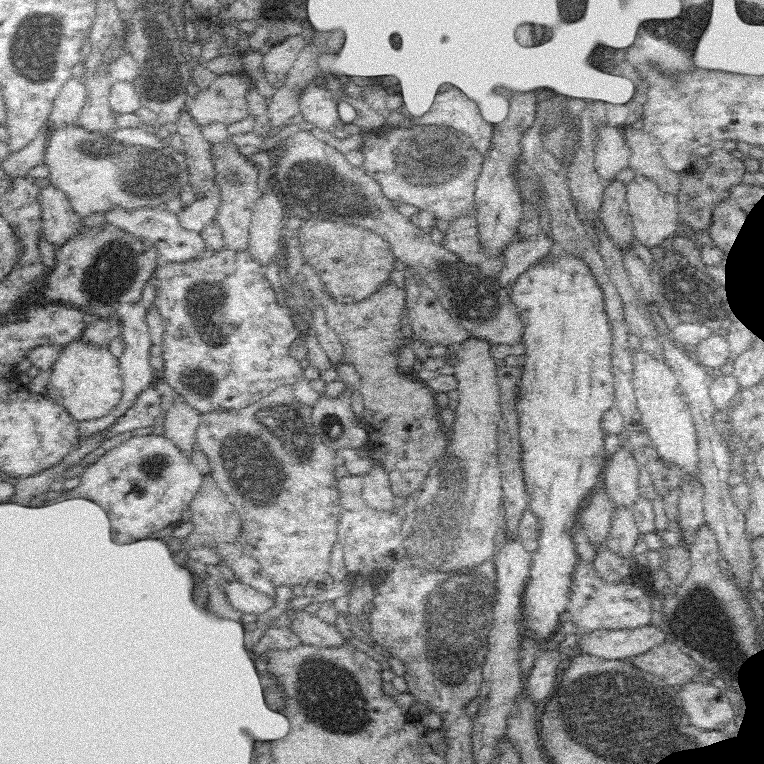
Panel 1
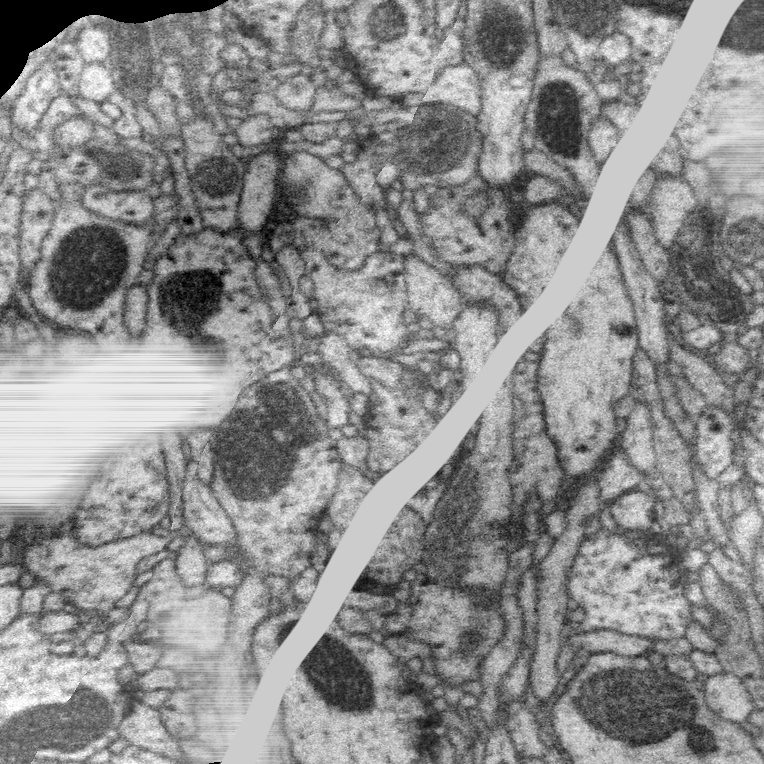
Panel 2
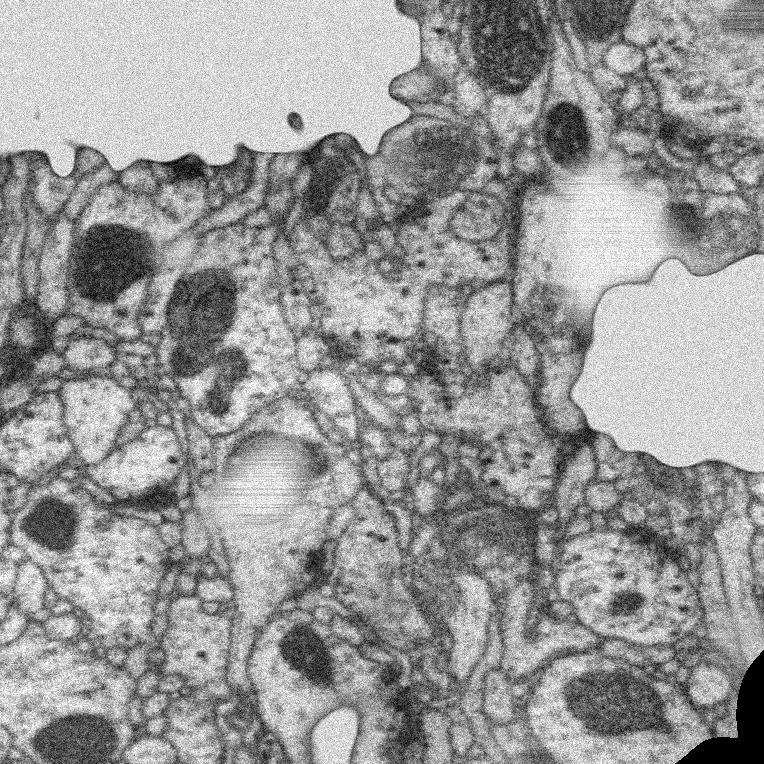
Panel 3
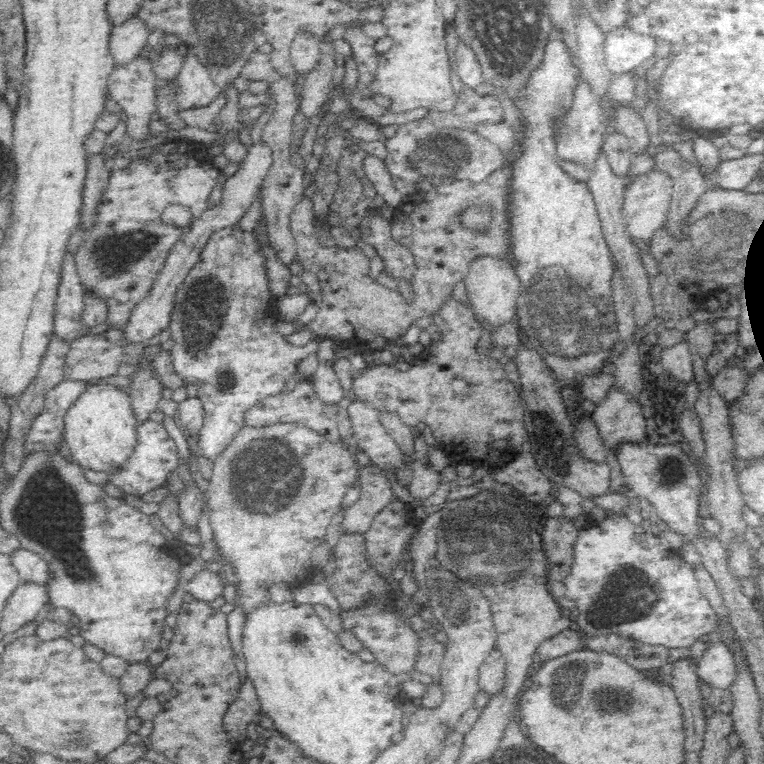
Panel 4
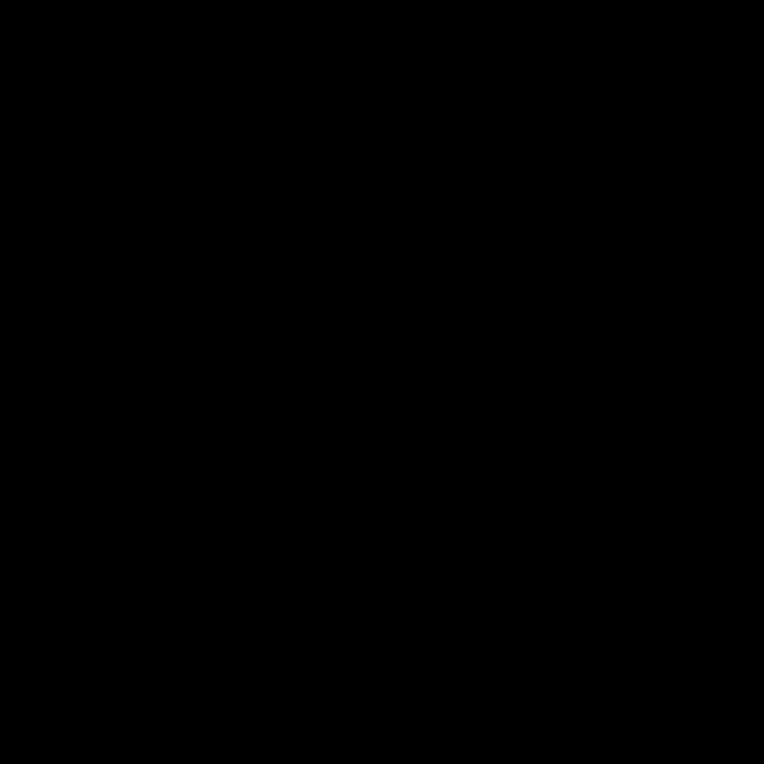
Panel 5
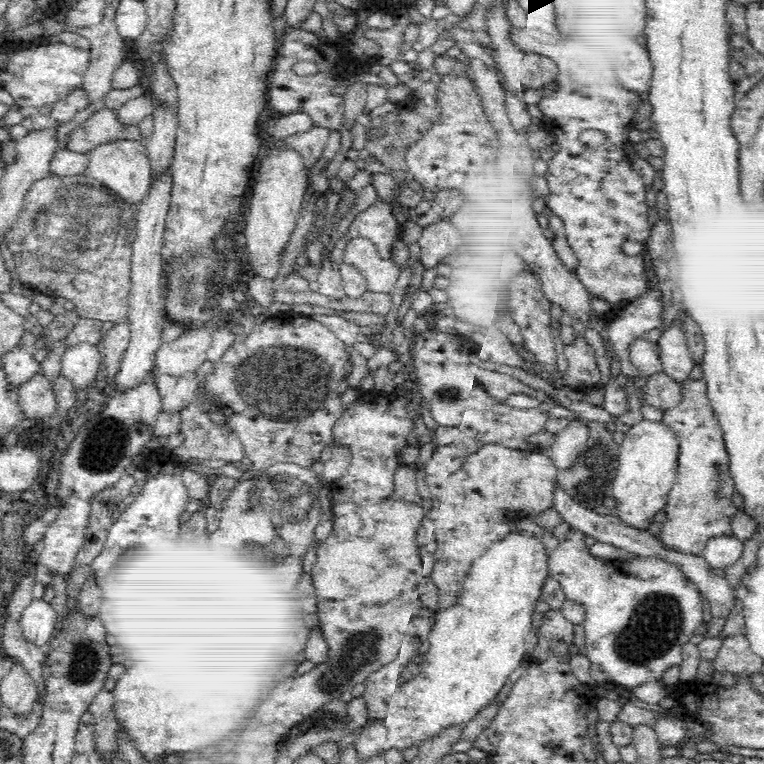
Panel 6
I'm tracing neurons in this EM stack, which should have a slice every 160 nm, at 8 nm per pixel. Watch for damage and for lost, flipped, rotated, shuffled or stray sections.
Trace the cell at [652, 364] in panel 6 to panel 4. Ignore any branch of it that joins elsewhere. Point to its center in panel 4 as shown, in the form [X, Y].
[154, 314]

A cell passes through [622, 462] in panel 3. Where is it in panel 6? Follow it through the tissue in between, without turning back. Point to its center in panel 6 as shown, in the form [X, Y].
[146, 314]

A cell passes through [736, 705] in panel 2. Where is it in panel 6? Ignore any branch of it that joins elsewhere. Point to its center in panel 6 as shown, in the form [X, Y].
[37, 624]

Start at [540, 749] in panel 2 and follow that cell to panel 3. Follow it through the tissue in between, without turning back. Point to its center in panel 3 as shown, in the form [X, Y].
[500, 707]

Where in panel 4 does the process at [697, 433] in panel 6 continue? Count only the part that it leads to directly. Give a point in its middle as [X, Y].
[113, 570]

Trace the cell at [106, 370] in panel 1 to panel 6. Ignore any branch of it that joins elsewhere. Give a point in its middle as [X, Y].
[646, 466]

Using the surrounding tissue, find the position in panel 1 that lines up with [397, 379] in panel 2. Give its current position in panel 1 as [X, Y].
[403, 398]

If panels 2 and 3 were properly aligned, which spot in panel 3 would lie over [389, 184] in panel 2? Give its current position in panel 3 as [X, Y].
[392, 201]

